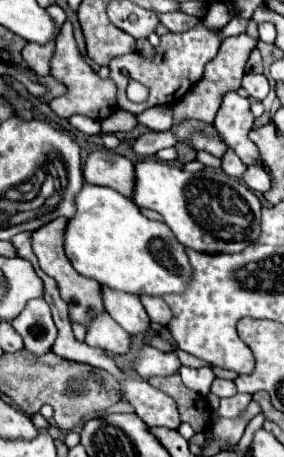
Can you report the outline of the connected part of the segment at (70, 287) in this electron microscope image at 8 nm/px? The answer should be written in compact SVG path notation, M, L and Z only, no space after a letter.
M58 217L58 219L46 223L42 229L34 231L32 247L34 247L34 253L36 253L36 257L38 257L38 263L40 263L42 271L58 281L60 295L62 295L62 299L68 303L70 323L80 323L82 327L88 327L90 321L92 321L96 315L106 313L104 301L102 301L102 285L98 285L98 281L90 281L88 277L82 277L82 275L76 273L76 269L70 265L70 261L68 261L68 257L66 257L66 253L64 253L64 231L66 231L66 225L68 225L68 219L66 219L66 217Z

